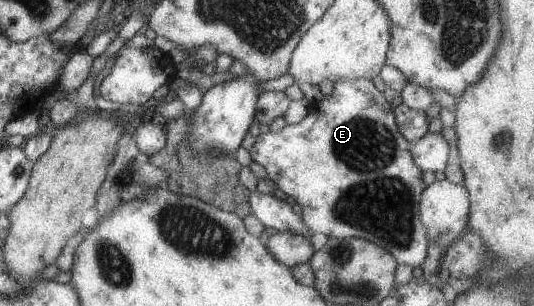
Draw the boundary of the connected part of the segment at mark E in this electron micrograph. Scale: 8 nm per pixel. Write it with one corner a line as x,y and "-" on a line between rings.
361,78
353,81
345,81
344,79
332,82
334,91
331,96
324,97
316,104
316,109
309,113
298,124
286,125
280,132
271,132
270,130
262,130
255,139
255,144
250,150
251,159
264,166
268,180
272,180
276,184
276,188
284,191
288,198
294,198
302,207
303,223
313,233
320,232
328,237
337,239
357,238
365,241
373,242
378,246
387,250
396,260
402,264
410,264
414,268
421,265
426,258
426,252
430,246
427,238
426,229
421,223
421,212
419,204
421,202
421,194
428,186
422,179
422,170
413,161
410,145
411,143
404,138
404,135
398,128
394,107
388,102
385,97
385,91
381,91
374,83
373,79

